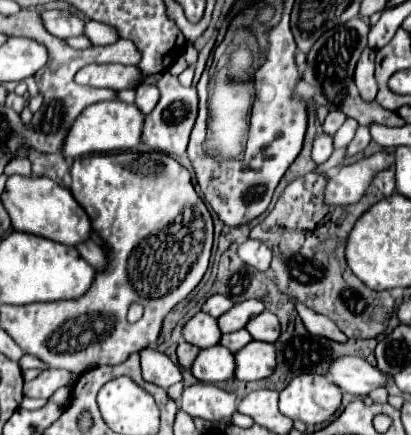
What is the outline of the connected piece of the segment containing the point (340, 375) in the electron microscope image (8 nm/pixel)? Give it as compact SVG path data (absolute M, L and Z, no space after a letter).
M340 356L332 360L328 378L354 396L368 396L370 390L386 384L386 376L358 356Z

